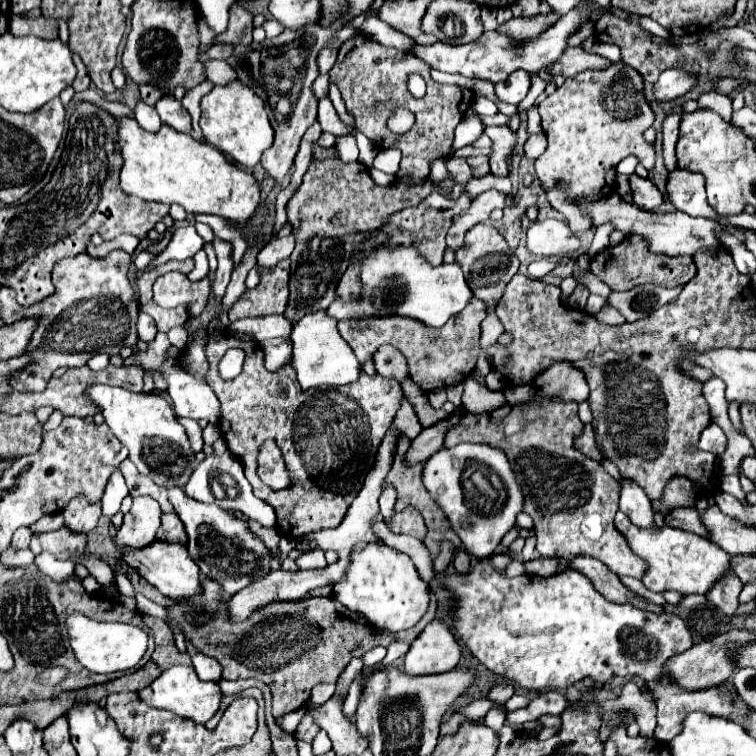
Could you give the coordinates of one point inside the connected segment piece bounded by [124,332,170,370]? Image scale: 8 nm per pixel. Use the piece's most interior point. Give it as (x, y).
(151, 359)

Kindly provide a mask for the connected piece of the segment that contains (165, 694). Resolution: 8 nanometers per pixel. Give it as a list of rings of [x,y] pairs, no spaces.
[[[172,666],[168,670],[164,670],[148,688],[140,690],[140,700],[148,702],[148,706],[154,708],[162,708],[162,710],[172,710],[182,718],[190,718],[198,724],[206,724],[220,708],[220,700],[222,700],[222,692],[218,682],[204,682],[196,676],[194,668],[188,666]]]

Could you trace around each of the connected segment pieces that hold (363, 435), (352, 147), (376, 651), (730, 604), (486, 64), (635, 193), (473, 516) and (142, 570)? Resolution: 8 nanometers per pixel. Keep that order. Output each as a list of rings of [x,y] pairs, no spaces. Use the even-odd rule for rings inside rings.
[[[236,336],[208,338],[206,360],[210,364],[206,372],[206,380],[220,400],[220,412],[222,412],[220,426],[222,426],[222,436],[228,442],[228,450],[236,458],[240,458],[246,478],[254,488],[254,494],[264,502],[268,502],[270,506],[274,506],[278,516],[278,528],[284,532],[284,536],[290,534],[292,538],[302,538],[316,530],[336,528],[344,518],[344,512],[360,492],[364,478],[368,474],[368,468],[372,468],[372,460],[376,458],[378,444],[382,442],[386,430],[392,426],[392,420],[400,408],[400,402],[404,398],[400,382],[394,378],[384,378],[380,374],[368,376],[366,372],[362,372],[360,378],[354,382],[354,388],[338,386],[338,388],[302,390],[296,380],[296,370],[292,368],[290,362],[276,372],[268,372],[264,368],[264,354],[260,346],[254,340],[238,340]],[[228,348],[244,348],[244,354],[246,354],[244,368],[234,380],[222,380],[216,368]],[[268,438],[272,438],[278,444],[286,460],[286,466],[290,472],[290,488],[286,490],[278,490],[278,492],[270,490],[256,474],[258,448]]]
[[[350,134],[350,136],[340,136],[336,138],[334,142],[334,150],[338,154],[338,158],[342,162],[352,162],[352,160],[358,160],[358,146],[356,146],[356,138]]]
[[[376,646],[376,648],[372,648],[370,652],[366,652],[362,658],[364,658],[364,664],[366,664],[366,666],[374,666],[374,664],[382,662],[384,656],[386,656],[386,648],[384,648],[384,646]]]
[[[736,574],[726,576],[724,580],[720,580],[720,584],[716,584],[716,588],[712,588],[712,592],[706,594],[706,598],[720,608],[726,616],[734,616],[736,608],[738,608],[738,594],[742,590],[742,582]]]
[[[586,8],[582,10],[570,10],[566,16],[562,16],[554,26],[550,26],[545,32],[536,38],[513,43],[505,34],[495,31],[485,31],[480,40],[476,40],[474,44],[468,46],[450,46],[450,44],[432,44],[432,46],[412,46],[410,54],[418,56],[420,60],[428,62],[432,68],[438,68],[442,72],[450,72],[450,74],[462,74],[468,78],[480,78],[480,80],[488,80],[492,84],[498,84],[502,80],[506,80],[512,72],[516,70],[526,70],[526,72],[536,72],[540,68],[546,68],[548,64],[552,64],[552,60],[558,60],[558,56],[564,52],[566,48],[566,40],[572,32],[576,32],[586,20],[590,20],[590,16],[586,14]]]
[[[630,176],[630,186],[632,186],[632,198],[634,198],[634,204],[642,210],[648,210],[648,212],[656,212],[662,202],[664,202],[664,196],[662,192],[654,186],[652,180],[646,180],[646,178],[640,178],[640,176]]]
[[[458,444],[456,448],[442,448],[424,464],[424,486],[432,494],[432,498],[444,508],[452,530],[460,536],[464,548],[476,558],[488,558],[494,554],[496,546],[516,526],[516,516],[524,508],[524,492],[518,484],[508,458],[498,448],[488,448],[482,444]]]
[[[154,542],[148,548],[142,548],[142,550],[124,548],[122,552],[124,552],[124,562],[130,564],[150,584],[154,584],[160,590],[160,594],[164,594],[172,600],[190,600],[192,596],[202,592],[200,568],[192,562],[192,558],[188,556],[188,550],[186,550],[184,544]]]

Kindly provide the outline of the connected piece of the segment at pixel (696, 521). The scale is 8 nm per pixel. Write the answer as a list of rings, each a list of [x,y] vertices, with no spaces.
[[[688,506],[688,508],[674,508],[670,512],[670,516],[666,520],[672,520],[674,528],[682,528],[682,530],[690,530],[690,532],[698,532],[700,536],[708,536],[706,526],[702,524],[698,510]]]

